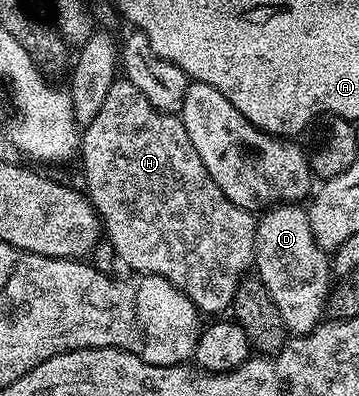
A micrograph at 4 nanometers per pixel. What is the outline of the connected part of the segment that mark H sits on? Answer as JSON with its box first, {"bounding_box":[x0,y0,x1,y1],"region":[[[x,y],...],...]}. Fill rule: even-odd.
{"bounding_box":[80,79,258,314],"region":[[[118,79],[113,82],[111,91],[107,91],[107,99],[103,99],[103,107],[99,107],[95,119],[91,119],[91,123],[84,126],[83,132],[80,134],[80,157],[81,169],[85,172],[84,192],[93,202],[93,207],[97,210],[103,224],[104,236],[107,241],[109,237],[114,251],[121,256],[122,263],[130,265],[137,275],[167,279],[180,293],[187,294],[202,314],[217,313],[220,309],[228,310],[233,304],[233,296],[239,283],[245,280],[255,265],[255,234],[258,218],[250,210],[231,203],[231,199],[227,199],[227,195],[223,195],[223,191],[219,191],[219,183],[215,183],[215,179],[211,179],[207,167],[203,167],[203,159],[199,159],[199,151],[195,151],[195,147],[187,135],[187,127],[183,127],[180,116],[164,113],[151,107],[151,103],[147,103],[147,99],[143,99],[139,87],[135,87],[130,81]]]}

